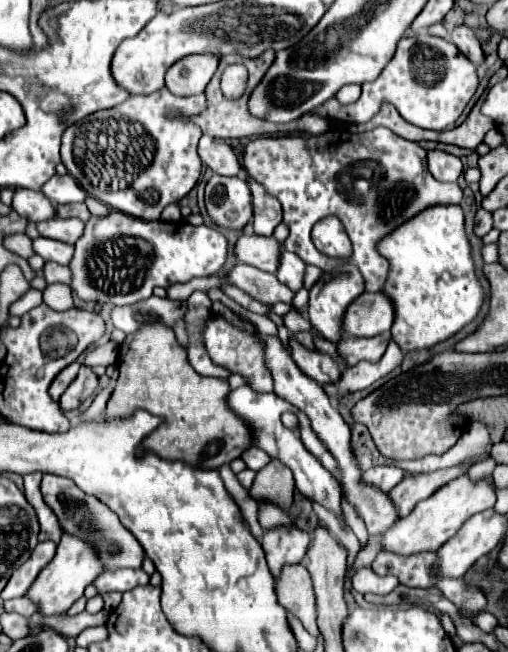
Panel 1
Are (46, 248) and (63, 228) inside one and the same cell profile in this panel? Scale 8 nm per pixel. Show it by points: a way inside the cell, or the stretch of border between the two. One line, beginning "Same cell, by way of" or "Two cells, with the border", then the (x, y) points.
Two cells, with the border (40, 236), (48, 239), (55, 239), (56, 241), (62, 241), (62, 243), (69, 243), (73, 248)

